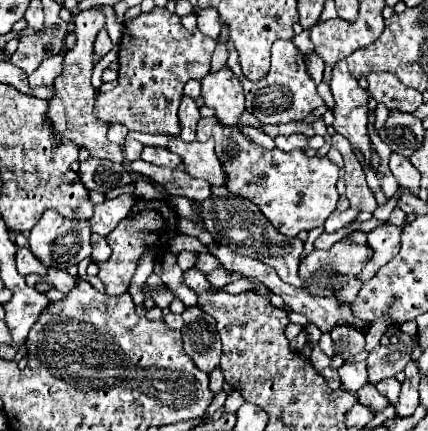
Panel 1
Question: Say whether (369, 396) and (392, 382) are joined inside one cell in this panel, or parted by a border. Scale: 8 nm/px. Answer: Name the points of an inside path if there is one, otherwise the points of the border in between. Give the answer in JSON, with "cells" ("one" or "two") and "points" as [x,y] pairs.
{"cells":"two","points":[[375,384],[376,389],[378,389],[378,391],[389,401],[389,404]]}

